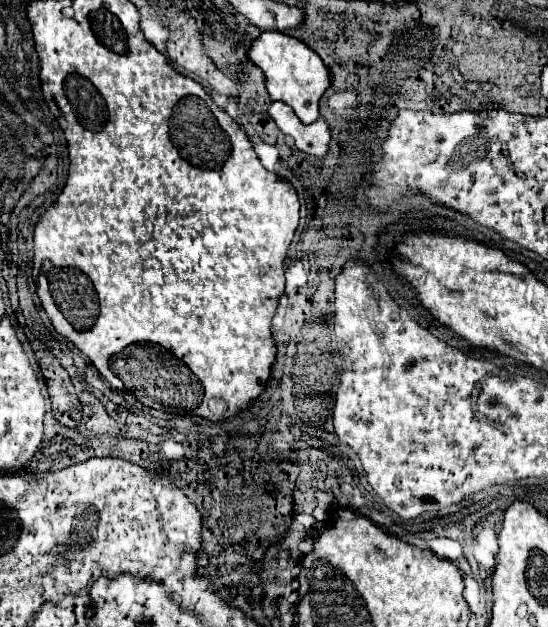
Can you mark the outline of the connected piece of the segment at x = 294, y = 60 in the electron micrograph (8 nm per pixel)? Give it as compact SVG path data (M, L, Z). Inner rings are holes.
M267 30L251 42L247 58L263 70L271 100L279 100L291 106L303 124L311 124L319 118L319 98L331 86L331 76L315 52L283 32Z

